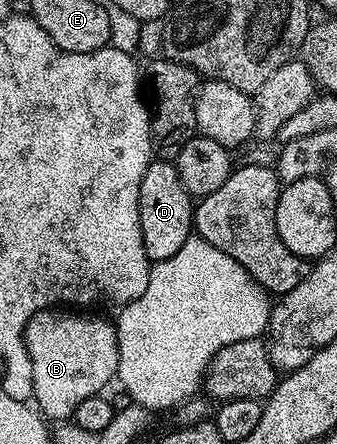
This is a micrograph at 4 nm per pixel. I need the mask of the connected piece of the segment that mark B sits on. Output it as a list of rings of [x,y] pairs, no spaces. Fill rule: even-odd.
[[[45,311],[35,313],[30,319],[30,323],[24,332],[24,346],[26,347],[30,359],[32,360],[32,397],[37,410],[45,418],[51,419],[53,422],[67,422],[69,418],[75,414],[78,403],[82,403],[82,399],[90,399],[105,392],[104,388],[108,384],[113,384],[116,377],[116,368],[118,367],[118,335],[116,334],[116,326],[111,320],[107,321],[104,317],[91,317],[88,311]]]

